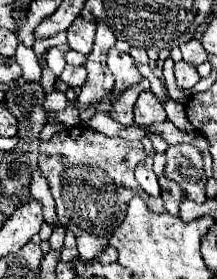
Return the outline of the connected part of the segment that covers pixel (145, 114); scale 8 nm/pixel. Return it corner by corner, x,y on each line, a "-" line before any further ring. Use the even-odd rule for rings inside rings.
151,91
139,93
137,103
135,103
135,125
149,127
149,125
165,121
165,119
167,119
167,115
165,115
161,101

